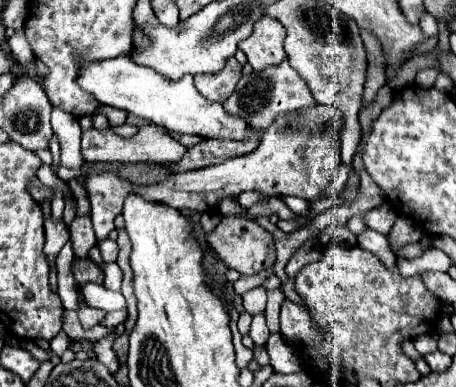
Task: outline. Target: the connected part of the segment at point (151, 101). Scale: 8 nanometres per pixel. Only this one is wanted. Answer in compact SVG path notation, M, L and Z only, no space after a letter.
M126 56L84 64L80 68L78 84L82 90L94 94L100 104L126 110L128 114L136 114L176 134L198 134L204 138L240 140L244 132L248 130L248 126L240 118L226 114L222 104L210 102L204 96L200 96L200 92L196 92L192 76L182 76L180 80L169 80L166 76L160 76L158 72L154 72L154 68L136 66Z

